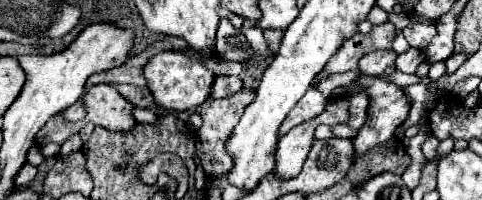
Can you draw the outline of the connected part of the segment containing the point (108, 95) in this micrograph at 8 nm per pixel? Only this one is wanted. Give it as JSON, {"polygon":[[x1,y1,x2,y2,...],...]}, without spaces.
{"polygon":[[110,84,92,86,84,96,84,106,84,122,92,122,114,132,126,132,138,124,134,120,134,104,130,104,130,100]]}

